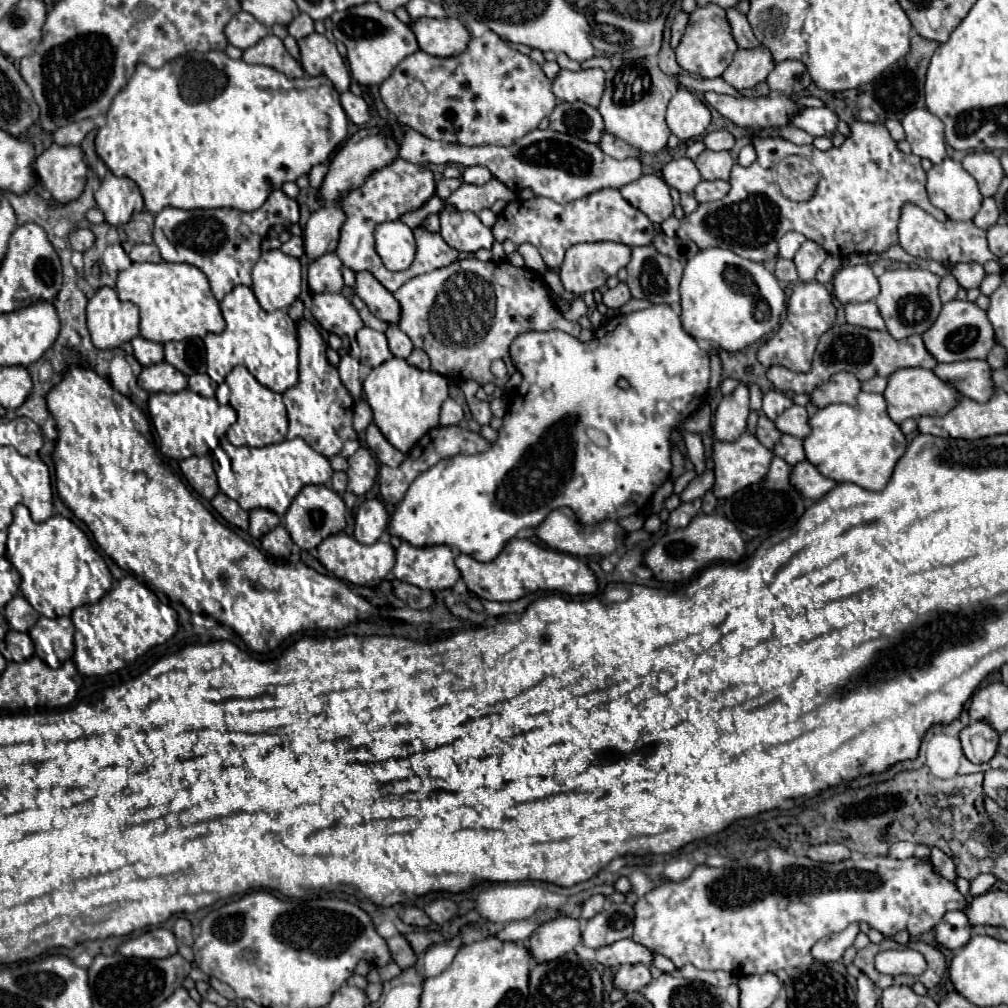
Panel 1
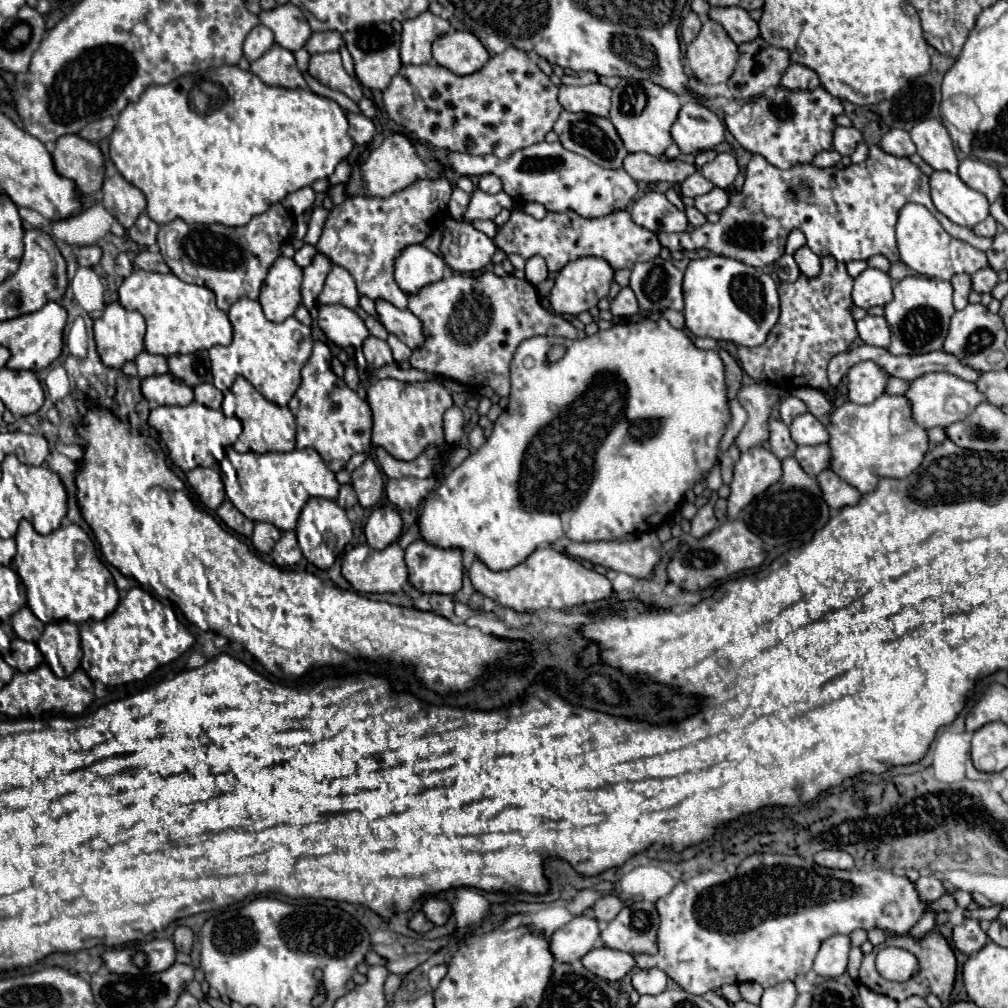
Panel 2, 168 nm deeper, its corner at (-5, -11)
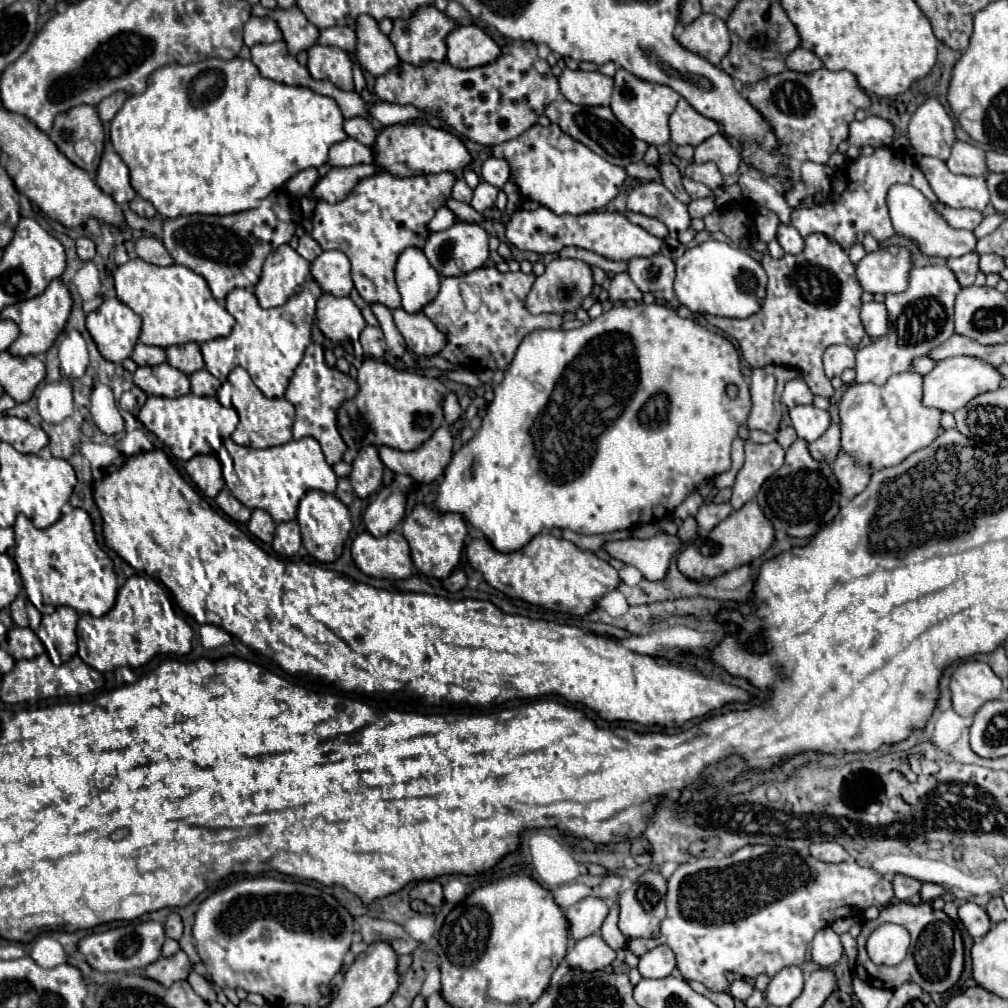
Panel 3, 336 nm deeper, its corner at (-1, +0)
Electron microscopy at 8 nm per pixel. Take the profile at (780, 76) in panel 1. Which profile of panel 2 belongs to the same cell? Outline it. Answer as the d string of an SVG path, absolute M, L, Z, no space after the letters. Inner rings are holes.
M790 64L786 74L782 76L780 86L788 88L788 90L812 90L812 88L820 86L820 80L814 70L806 68L802 64Z

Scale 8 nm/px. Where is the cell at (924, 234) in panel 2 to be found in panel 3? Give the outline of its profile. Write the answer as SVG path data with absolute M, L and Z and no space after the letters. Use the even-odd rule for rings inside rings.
M894 185L888 193L888 209L890 209L890 219L894 225L894 231L902 237L912 239L920 253L926 257L962 257L966 253L972 253L976 249L976 237L972 231L964 229L954 229L946 223L946 219L932 207L932 203L912 185Z

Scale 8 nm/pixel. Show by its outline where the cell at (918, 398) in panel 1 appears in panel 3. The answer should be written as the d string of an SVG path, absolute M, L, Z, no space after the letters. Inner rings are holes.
M950 357L946 361L938 361L934 365L934 369L928 375L924 375L922 403L926 407L940 409L942 413L954 413L956 409L962 409L972 397L998 389L1000 381L1002 381L1002 377L996 371L996 367L986 365L984 361L980 361L976 357Z

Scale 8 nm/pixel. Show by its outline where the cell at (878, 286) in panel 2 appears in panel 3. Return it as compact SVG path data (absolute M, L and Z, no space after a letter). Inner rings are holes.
M880 247L876 253L868 253L856 265L856 277L862 291L868 293L900 293L908 285L908 271L910 271L910 253L902 247Z

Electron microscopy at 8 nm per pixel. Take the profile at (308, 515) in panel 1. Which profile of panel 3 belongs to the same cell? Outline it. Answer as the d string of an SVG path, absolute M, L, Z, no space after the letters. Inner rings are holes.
M308 491L300 501L296 519L302 533L302 543L318 563L329 564L342 555L342 547L352 529L352 523L350 523L348 507L342 505L338 497L324 491Z

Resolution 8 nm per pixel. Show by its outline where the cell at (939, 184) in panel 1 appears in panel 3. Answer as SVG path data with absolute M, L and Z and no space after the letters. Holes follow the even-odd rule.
M922 157L918 167L926 175L940 203L952 209L976 209L976 211L984 211L984 207L988 205L990 193L986 189L984 177L954 175L946 167L946 163L936 157Z

